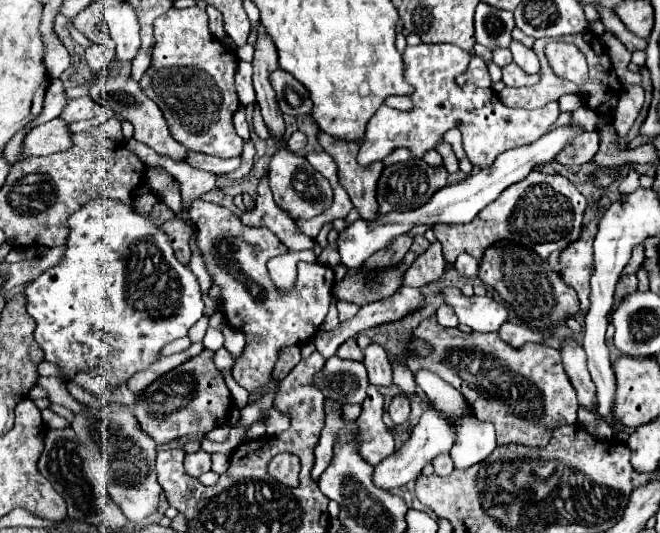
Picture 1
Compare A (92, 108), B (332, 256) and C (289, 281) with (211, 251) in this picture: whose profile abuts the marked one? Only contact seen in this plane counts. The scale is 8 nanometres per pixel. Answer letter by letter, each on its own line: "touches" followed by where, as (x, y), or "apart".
A: apart
B: touches (325, 265)
C: touches (296, 273)

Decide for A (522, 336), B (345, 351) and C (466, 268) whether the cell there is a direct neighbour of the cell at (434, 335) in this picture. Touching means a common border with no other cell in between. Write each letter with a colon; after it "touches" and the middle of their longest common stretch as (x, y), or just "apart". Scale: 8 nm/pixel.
A: touches (516, 346)
B: apart
C: apart

